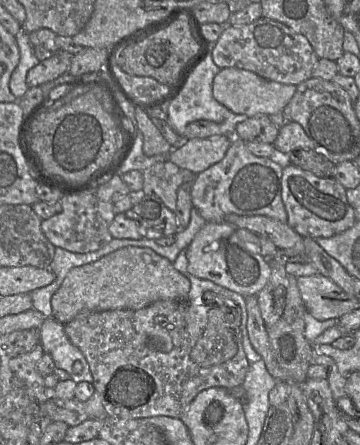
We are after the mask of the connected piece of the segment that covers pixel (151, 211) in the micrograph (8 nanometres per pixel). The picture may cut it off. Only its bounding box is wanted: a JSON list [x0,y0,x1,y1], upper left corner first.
[124,195,178,240]

